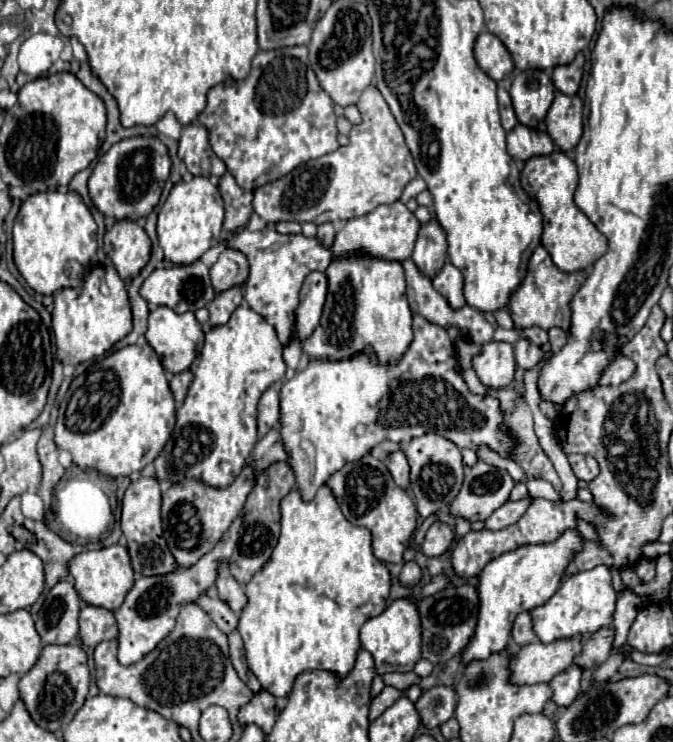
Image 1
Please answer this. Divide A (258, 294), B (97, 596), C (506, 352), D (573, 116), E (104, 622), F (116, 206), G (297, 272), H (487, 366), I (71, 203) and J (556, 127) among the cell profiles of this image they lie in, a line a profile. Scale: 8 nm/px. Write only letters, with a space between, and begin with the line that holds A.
A G
B
C H
D J
E
F
I

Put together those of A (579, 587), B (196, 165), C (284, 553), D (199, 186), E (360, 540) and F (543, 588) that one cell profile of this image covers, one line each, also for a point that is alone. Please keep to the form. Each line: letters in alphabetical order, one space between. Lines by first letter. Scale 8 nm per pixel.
A
B
C E
D
F

